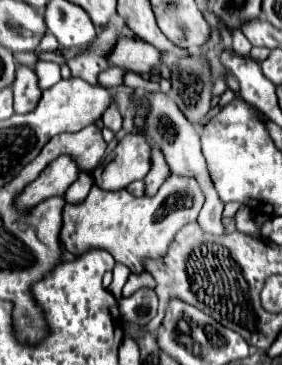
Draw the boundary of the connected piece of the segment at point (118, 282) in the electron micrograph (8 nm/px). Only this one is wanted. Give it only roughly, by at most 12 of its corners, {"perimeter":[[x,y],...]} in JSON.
{"perimeter":[[116,264],[108,288],[122,298],[122,288],[130,276],[124,264]]}

